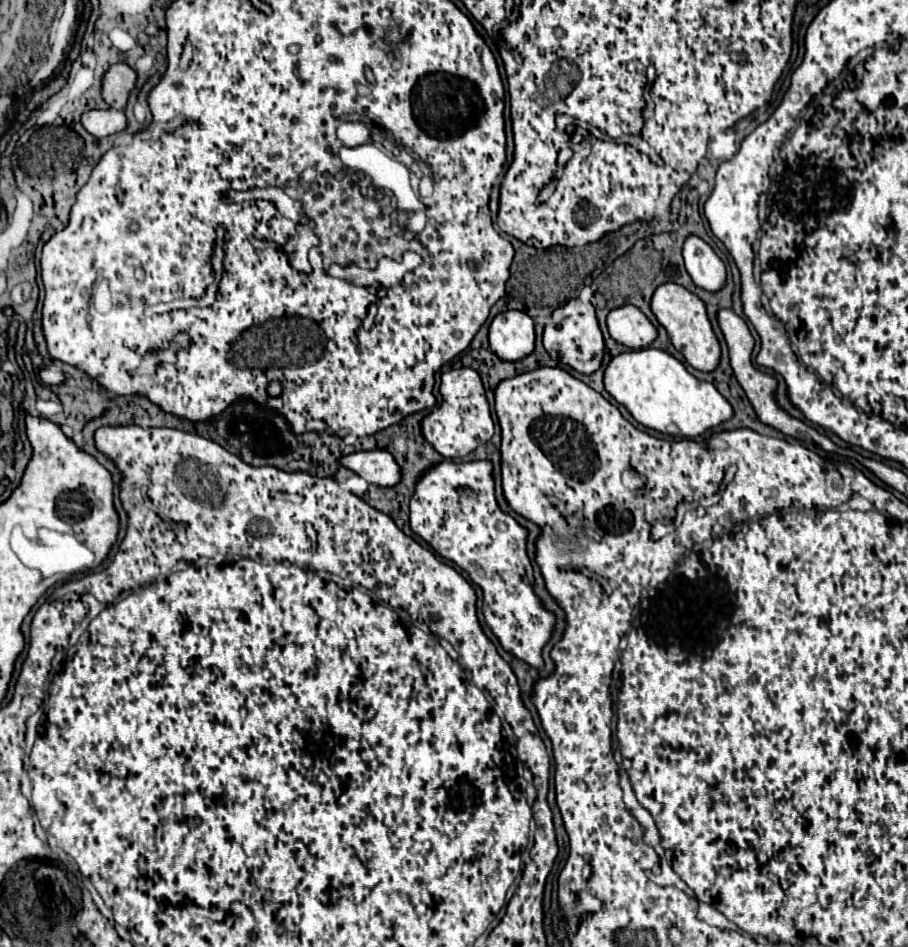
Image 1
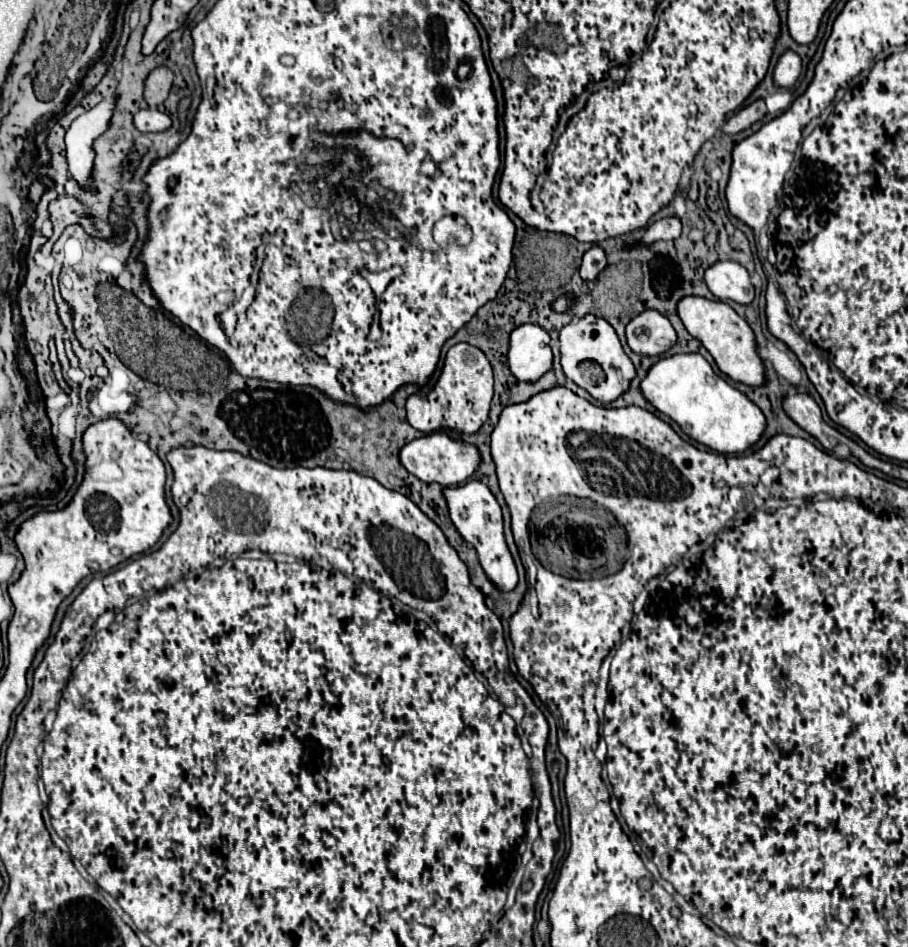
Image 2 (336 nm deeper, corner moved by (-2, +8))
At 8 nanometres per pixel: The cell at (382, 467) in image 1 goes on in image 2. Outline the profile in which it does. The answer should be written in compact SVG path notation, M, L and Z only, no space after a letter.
M437 431L407 443L401 449L401 463L409 473L413 473L425 483L439 483L443 487L451 487L451 485L463 483L479 469L481 453L475 445L465 443L461 439L453 439L447 431Z

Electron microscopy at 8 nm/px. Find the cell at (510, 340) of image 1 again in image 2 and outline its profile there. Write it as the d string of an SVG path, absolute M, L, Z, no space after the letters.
M521 325L511 333L509 367L525 383L539 381L553 367L549 333L539 325Z

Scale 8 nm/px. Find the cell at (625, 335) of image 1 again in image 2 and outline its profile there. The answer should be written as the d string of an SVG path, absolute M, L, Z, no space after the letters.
M643 311L627 325L627 343L639 355L659 357L677 343L677 333L667 317Z

